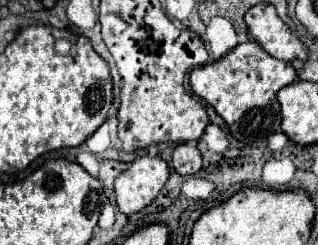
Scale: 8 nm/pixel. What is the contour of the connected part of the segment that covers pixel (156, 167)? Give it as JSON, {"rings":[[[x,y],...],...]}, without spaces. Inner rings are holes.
{"rings":[[[158,155],[136,157],[134,163],[128,165],[128,169],[122,171],[114,183],[118,209],[126,215],[138,213],[158,197],[168,177],[168,165]]]}

